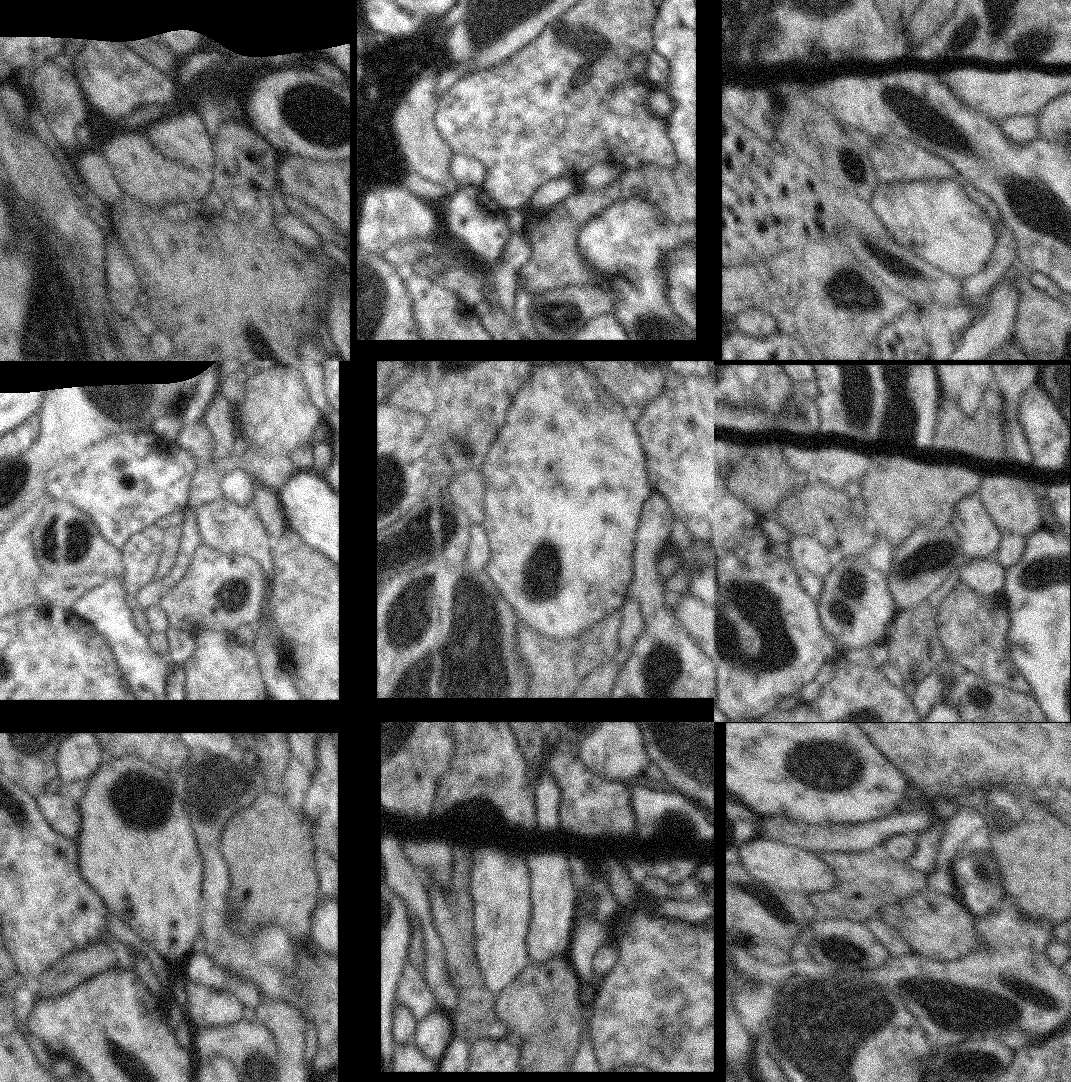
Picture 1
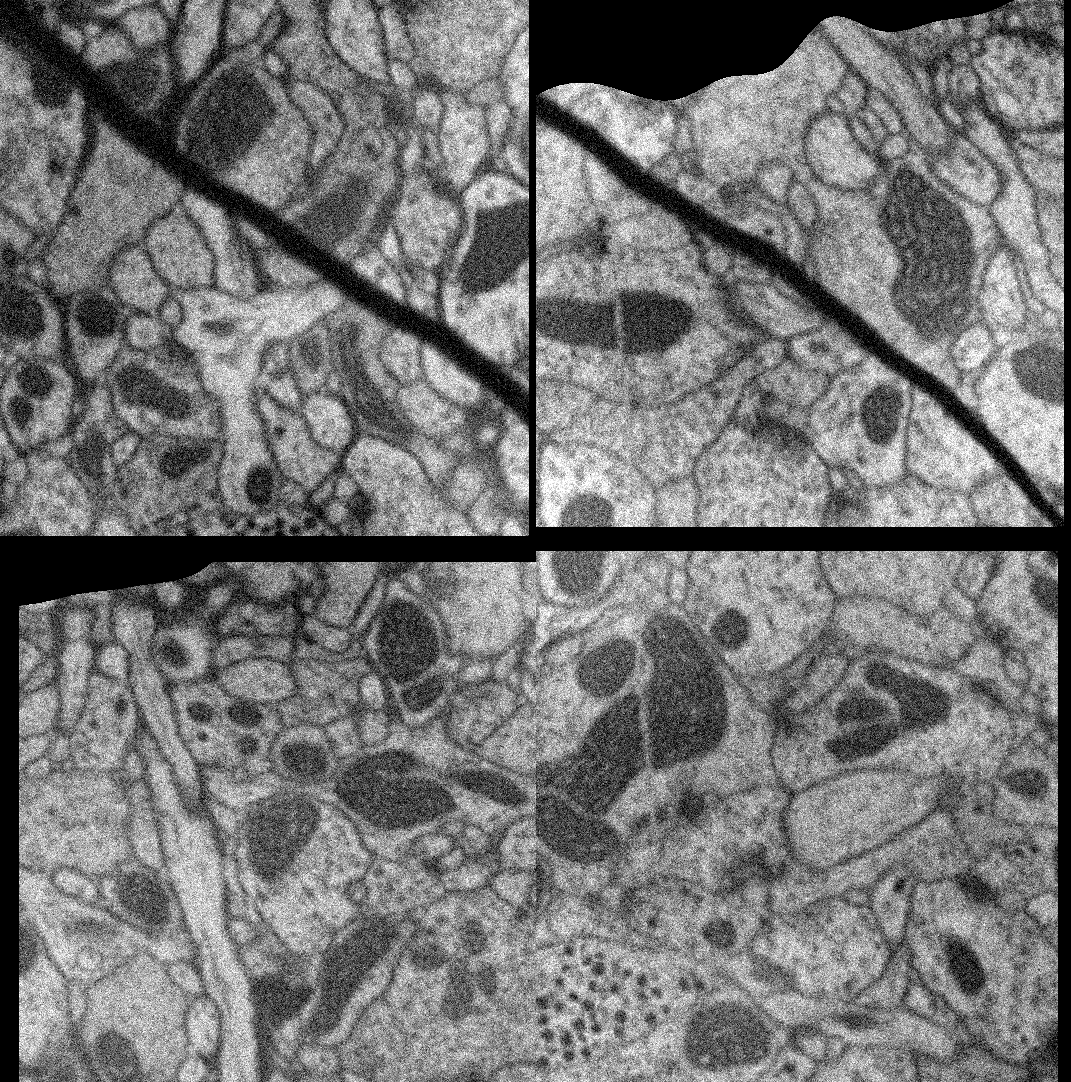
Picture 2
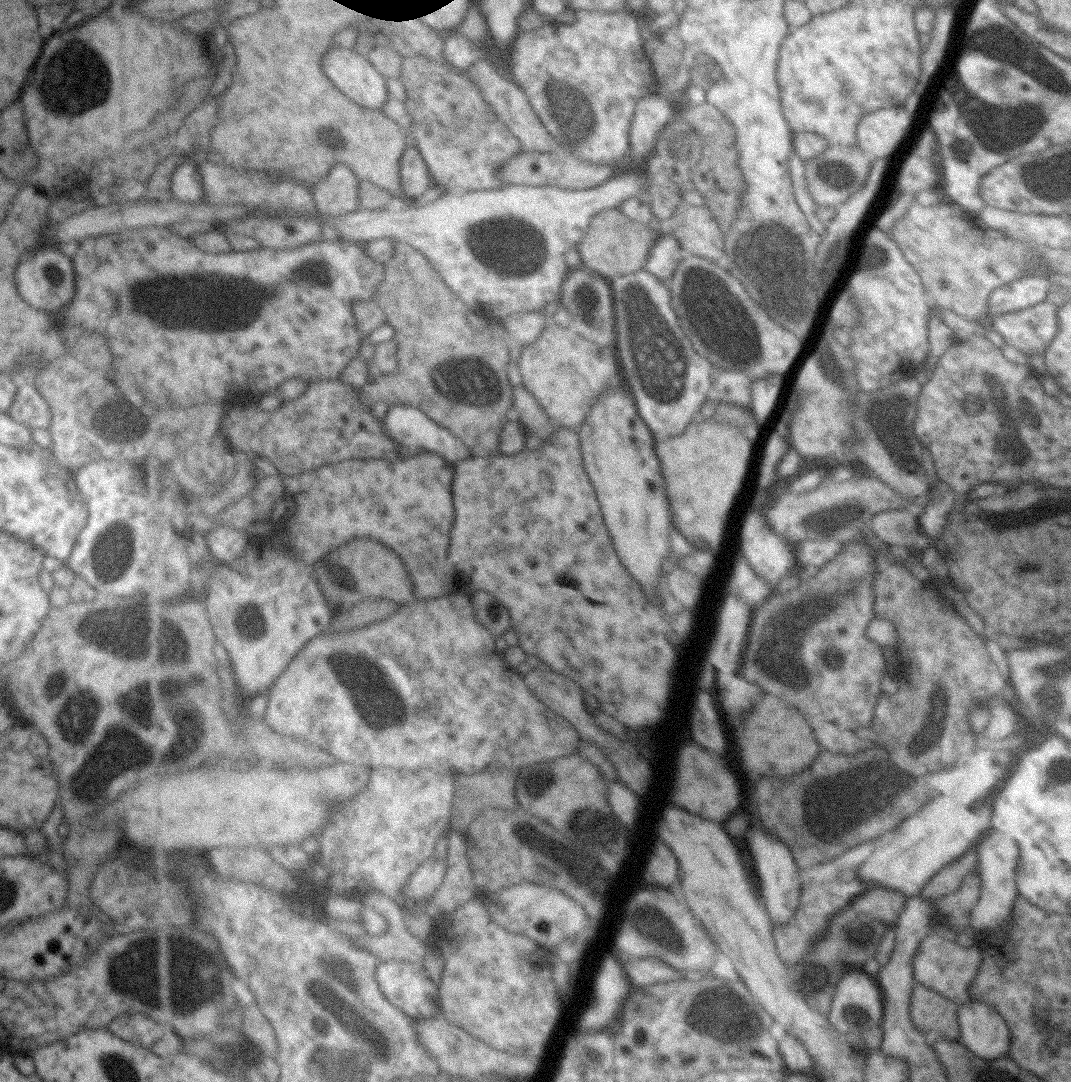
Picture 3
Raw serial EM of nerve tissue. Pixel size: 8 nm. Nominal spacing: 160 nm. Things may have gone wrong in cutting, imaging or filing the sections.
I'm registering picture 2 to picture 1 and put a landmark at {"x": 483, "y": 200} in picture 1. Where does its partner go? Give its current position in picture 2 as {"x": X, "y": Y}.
{"x": 345, "y": 7}

